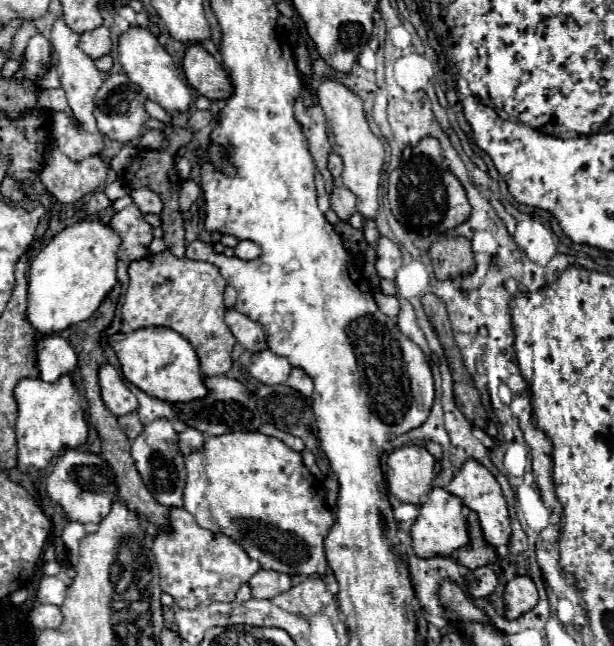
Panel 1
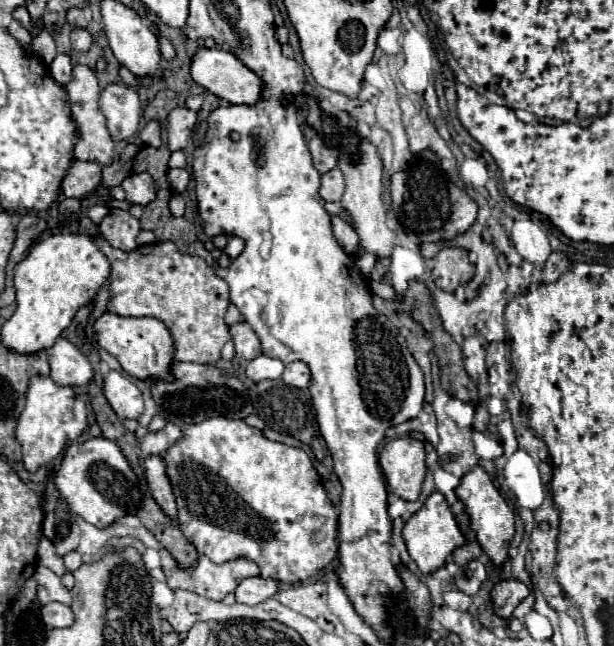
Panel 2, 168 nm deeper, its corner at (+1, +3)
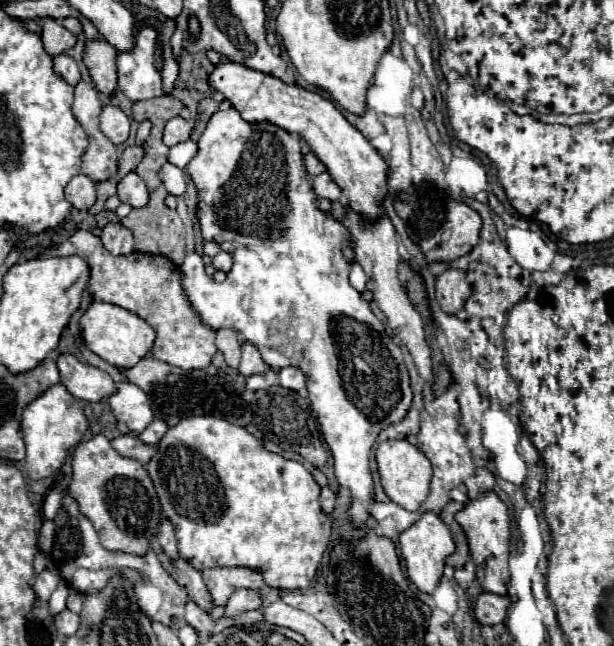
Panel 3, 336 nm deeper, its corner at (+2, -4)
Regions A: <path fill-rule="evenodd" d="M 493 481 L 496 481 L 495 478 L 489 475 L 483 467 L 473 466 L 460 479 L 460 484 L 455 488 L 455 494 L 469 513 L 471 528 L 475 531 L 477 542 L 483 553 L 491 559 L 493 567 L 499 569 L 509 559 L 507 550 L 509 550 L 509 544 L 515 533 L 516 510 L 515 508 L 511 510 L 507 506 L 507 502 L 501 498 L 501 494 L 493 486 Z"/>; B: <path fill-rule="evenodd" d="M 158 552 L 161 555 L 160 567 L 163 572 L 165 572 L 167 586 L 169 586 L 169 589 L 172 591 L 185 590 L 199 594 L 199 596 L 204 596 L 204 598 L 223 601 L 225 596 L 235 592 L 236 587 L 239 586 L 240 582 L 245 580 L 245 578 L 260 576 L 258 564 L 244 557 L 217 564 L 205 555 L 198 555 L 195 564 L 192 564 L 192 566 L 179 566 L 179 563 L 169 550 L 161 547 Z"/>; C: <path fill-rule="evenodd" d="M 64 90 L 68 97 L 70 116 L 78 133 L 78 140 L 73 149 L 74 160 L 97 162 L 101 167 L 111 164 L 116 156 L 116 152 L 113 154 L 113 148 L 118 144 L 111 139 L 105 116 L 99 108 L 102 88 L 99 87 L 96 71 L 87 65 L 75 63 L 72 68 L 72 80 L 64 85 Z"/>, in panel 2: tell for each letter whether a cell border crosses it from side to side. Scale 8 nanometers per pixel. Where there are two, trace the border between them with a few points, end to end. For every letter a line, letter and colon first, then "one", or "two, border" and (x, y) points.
A: one
B: one
C: one

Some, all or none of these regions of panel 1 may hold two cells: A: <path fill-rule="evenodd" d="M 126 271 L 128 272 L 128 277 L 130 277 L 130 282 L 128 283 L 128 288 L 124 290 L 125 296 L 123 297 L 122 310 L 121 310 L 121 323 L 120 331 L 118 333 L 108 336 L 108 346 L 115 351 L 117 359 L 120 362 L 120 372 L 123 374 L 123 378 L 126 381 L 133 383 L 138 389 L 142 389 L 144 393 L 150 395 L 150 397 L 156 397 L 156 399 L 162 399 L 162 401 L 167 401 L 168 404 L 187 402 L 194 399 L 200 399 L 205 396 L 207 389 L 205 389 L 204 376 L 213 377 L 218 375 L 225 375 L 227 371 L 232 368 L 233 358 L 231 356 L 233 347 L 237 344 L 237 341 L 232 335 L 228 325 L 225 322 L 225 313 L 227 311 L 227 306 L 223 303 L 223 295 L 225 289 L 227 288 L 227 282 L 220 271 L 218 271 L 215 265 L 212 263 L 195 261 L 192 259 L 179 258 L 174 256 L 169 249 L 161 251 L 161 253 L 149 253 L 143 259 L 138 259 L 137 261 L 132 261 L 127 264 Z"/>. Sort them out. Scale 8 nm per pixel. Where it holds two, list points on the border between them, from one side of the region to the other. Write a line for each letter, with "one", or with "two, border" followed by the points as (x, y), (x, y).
A: two, border (118, 333), (150, 325), (173, 328), (188, 341), (196, 353), (199, 370), (205, 375)

